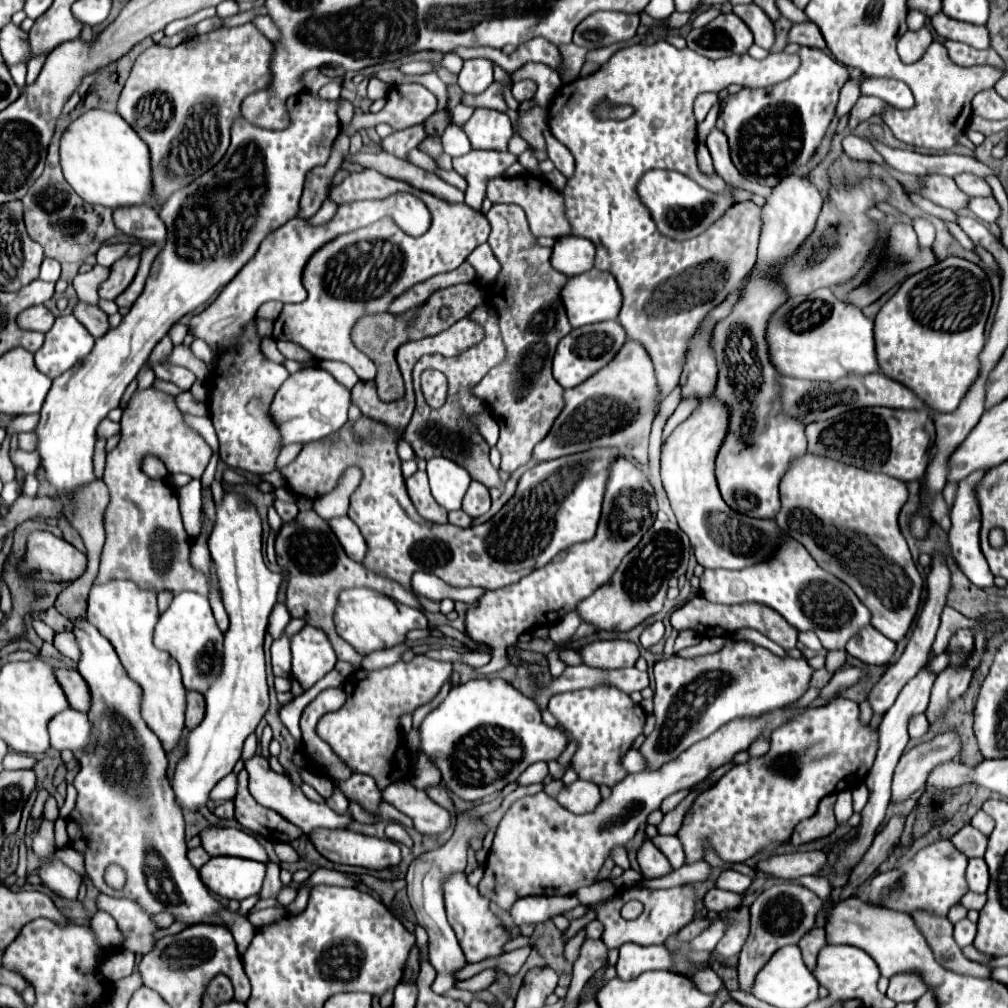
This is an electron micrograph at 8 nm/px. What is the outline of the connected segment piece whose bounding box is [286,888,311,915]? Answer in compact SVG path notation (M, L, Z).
M302 888L298 891L296 899L286 907L290 915L298 915L307 906L311 888Z

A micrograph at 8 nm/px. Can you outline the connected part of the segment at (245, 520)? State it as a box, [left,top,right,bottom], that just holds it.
[172,493,282,811]

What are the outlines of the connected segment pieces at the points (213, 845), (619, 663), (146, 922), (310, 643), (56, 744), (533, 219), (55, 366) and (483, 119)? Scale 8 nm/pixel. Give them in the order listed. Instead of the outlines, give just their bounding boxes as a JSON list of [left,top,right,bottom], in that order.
[[200,827,268,863],[580,639,640,669],[96,895,158,955],[290,629,336,689],[48,707,90,751],[486,173,570,237],[36,315,94,379],[462,107,514,151]]

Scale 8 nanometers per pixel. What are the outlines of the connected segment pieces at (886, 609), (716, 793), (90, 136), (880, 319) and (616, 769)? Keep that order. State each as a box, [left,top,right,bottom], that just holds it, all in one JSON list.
[[776,453,924,641],[676,697,878,865],[60,109,152,209],[874,257,992,413],[548,687,646,787]]

